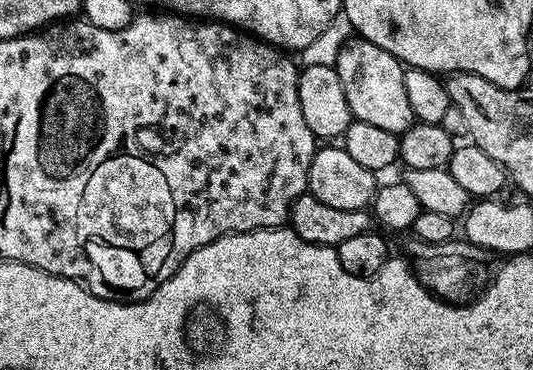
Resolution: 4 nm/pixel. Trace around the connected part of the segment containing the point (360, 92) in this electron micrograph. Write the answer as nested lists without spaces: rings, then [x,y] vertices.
[[[351,37],[351,40],[336,53],[333,66],[337,77],[341,79],[341,89],[345,89],[345,101],[349,101],[352,120],[360,119],[369,125],[377,125],[380,129],[389,129],[389,133],[402,135],[416,122],[413,109],[409,109],[409,97],[405,94],[405,67],[398,59],[393,58],[385,49],[373,45],[367,39]]]

